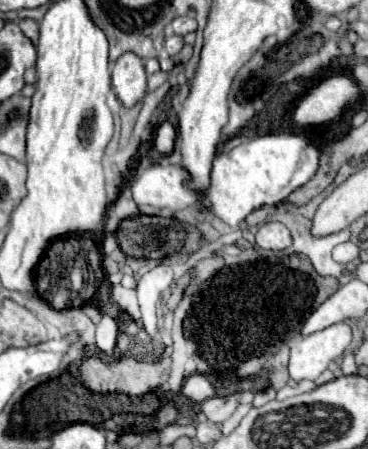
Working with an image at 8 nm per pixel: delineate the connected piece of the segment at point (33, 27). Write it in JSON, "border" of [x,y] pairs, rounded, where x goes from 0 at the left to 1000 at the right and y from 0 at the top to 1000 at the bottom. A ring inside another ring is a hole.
{"border":[[[63,40],[52,45],[52,62],[68,71],[68,80],[79,80],[90,89],[90,98],[101,98],[101,71],[106,71],[106,58],[90,40]]]}

